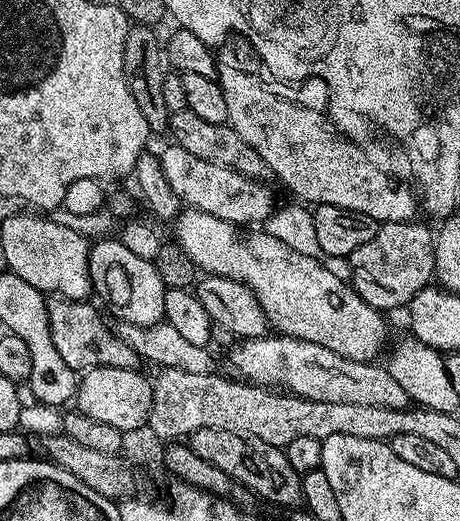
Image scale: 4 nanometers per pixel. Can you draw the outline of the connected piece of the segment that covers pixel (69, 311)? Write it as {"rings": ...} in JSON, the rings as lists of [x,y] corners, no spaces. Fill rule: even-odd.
{"rings":[[[56,297],[49,302],[50,337],[54,337],[54,345],[62,356],[62,361],[70,365],[77,373],[88,371],[92,367],[130,367],[139,368],[141,356],[136,354],[126,341],[121,339],[115,330],[104,324],[104,319],[91,307],[91,302],[79,299]]]}

